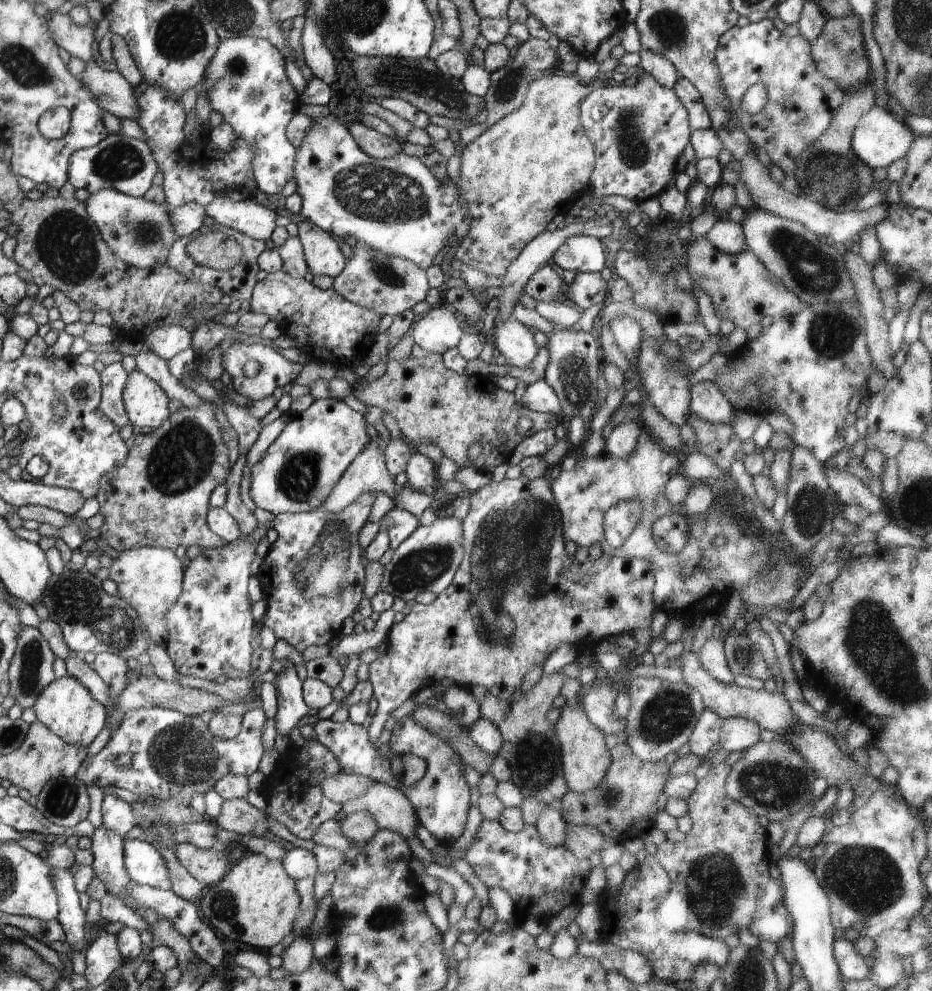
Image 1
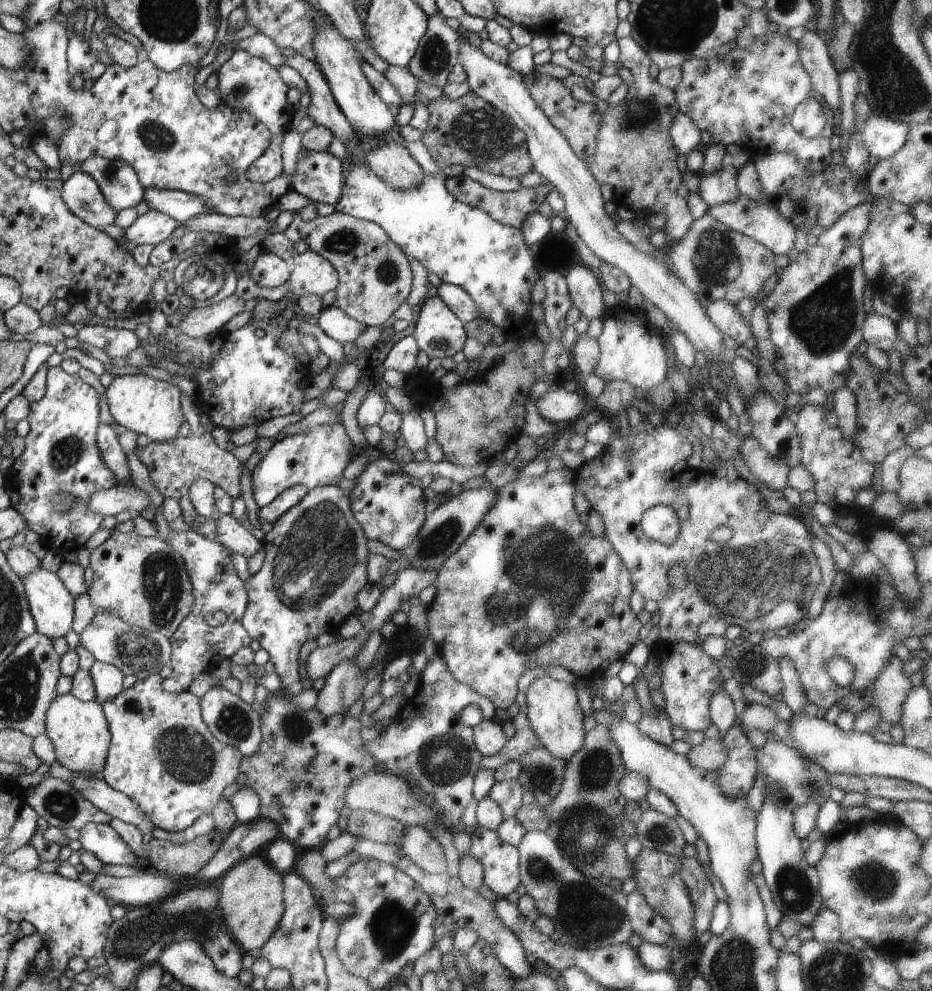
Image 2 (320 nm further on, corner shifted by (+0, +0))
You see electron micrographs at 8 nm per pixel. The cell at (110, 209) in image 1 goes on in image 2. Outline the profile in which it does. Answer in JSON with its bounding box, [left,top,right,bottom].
[61,168,117,229]

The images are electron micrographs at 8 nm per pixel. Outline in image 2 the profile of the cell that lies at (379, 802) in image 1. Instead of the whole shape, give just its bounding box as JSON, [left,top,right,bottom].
[401,825,447,875]

